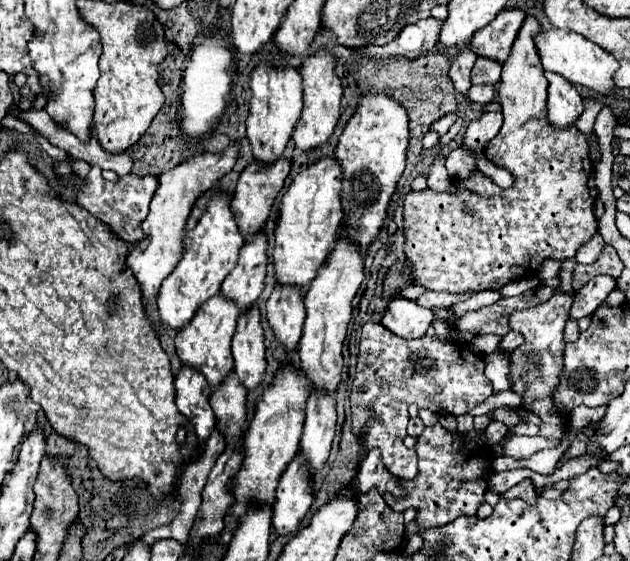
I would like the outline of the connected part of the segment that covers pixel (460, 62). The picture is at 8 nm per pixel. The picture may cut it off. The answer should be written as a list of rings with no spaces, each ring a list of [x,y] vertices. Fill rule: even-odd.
[[[469,46],[462,49],[462,54],[452,62],[452,68],[450,68],[450,80],[454,82],[454,88],[466,96],[471,82],[471,70],[476,62],[477,55],[472,52]]]

